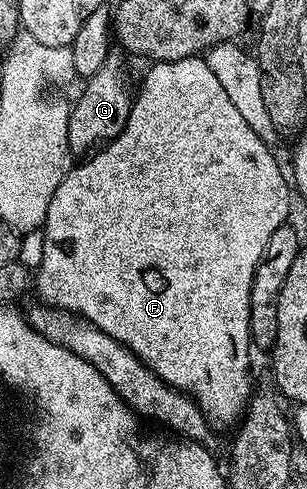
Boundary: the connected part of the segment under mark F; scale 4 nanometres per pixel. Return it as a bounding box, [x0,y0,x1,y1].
[35,56,291,425]

